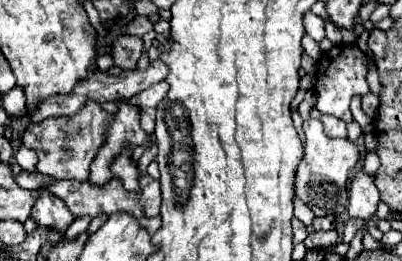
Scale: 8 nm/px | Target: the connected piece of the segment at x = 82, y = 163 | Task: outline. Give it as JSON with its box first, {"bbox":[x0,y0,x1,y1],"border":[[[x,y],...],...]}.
{"bbox":[21,101,111,179],"border":[[[89,101],[73,117],[49,117],[41,123],[29,123],[21,135],[21,143],[33,149],[39,157],[37,171],[55,179],[89,179],[89,165],[97,155],[105,139],[105,129],[111,121],[111,115],[105,113],[97,103]]]}

